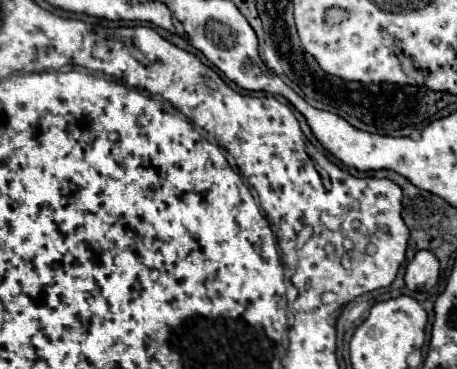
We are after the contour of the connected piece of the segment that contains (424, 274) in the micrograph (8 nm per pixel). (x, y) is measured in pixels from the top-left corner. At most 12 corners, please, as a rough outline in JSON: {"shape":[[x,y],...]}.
{"shape":[[418,251],[406,267],[406,287],[428,291],[440,275],[432,251]]}

